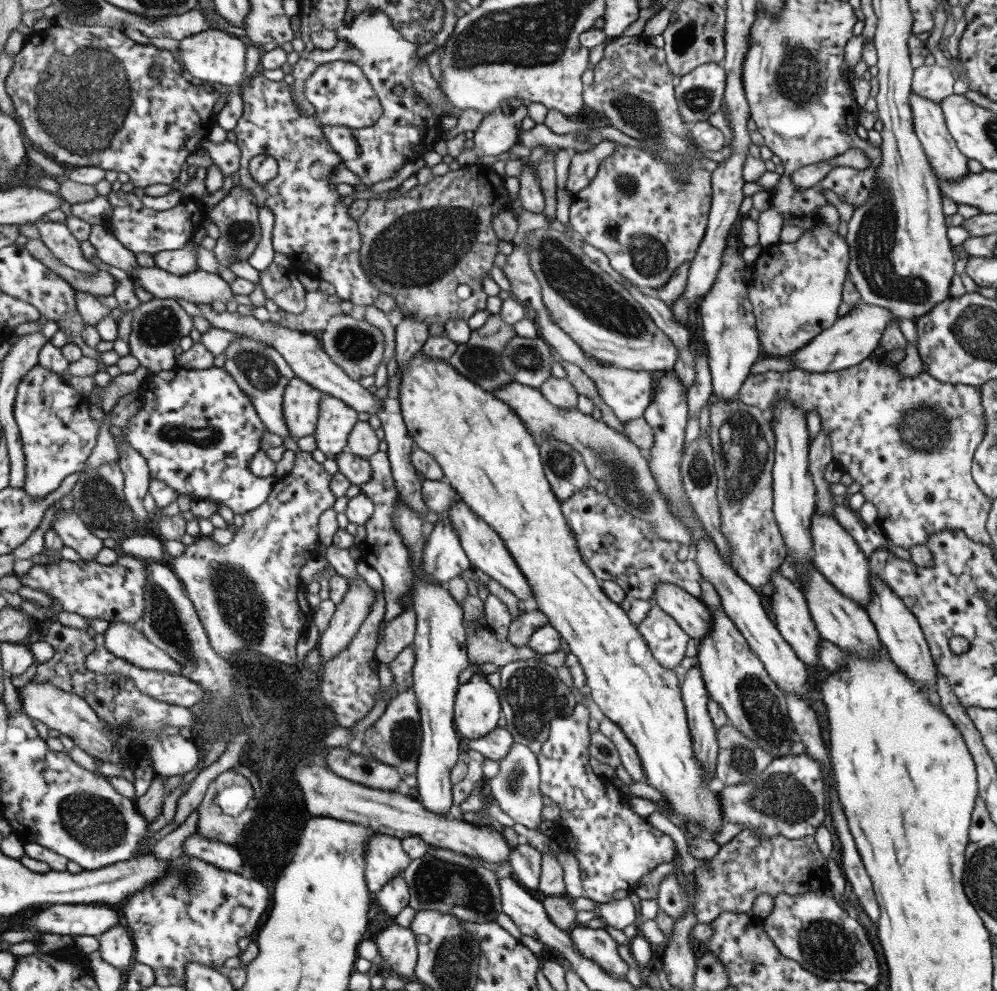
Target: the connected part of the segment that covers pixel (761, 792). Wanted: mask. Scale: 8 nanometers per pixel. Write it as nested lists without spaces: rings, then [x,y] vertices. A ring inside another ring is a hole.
[[[803,753],[773,757],[760,774],[748,783],[724,786],[718,792],[718,800],[723,821],[736,822],[743,829],[752,830],[759,838],[781,835],[787,840],[795,840],[812,836],[825,818],[825,786],[821,777],[821,767],[816,760]]]

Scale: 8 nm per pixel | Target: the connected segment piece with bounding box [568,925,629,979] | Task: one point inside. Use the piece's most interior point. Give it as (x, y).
(596, 945)

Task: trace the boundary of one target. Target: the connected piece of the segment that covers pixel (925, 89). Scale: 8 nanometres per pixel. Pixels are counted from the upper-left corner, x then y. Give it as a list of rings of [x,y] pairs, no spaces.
[[[921,65],[912,69],[910,92],[937,105],[952,93],[953,76],[939,65]]]

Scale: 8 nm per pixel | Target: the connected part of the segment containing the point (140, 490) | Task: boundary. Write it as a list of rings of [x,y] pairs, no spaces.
[[[111,429],[111,434],[121,443],[118,463],[126,480],[125,495],[142,529],[143,523],[152,517],[143,506],[143,498],[150,493],[152,475],[149,464],[147,459],[128,442],[125,431]]]

